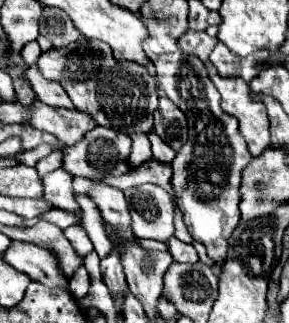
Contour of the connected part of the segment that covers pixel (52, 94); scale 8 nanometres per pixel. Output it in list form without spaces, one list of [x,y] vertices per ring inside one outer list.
[[[31,65],[27,71],[27,79],[31,83],[31,87],[37,93],[37,99],[45,105],[53,105],[53,107],[65,107],[71,109],[73,103],[69,99],[69,95],[65,95],[65,89],[61,87],[61,83],[57,81],[49,81],[39,73],[37,65]]]

